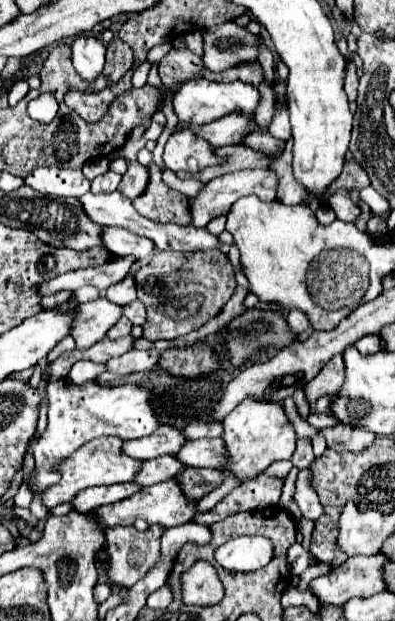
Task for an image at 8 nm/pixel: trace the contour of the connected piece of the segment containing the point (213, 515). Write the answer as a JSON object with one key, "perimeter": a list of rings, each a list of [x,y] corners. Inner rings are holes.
{"perimeter":[[[262,474],[256,480],[234,488],[220,504],[216,504],[206,514],[196,514],[194,520],[198,524],[214,524],[236,512],[256,512],[268,506],[276,506],[282,494],[282,486],[284,478]]]}

